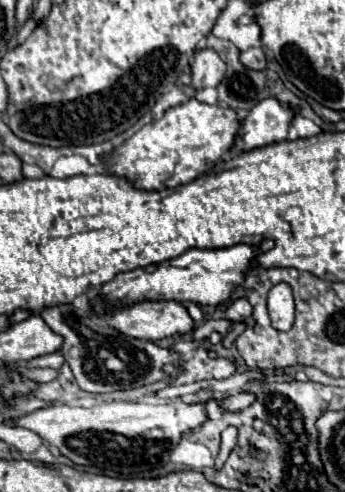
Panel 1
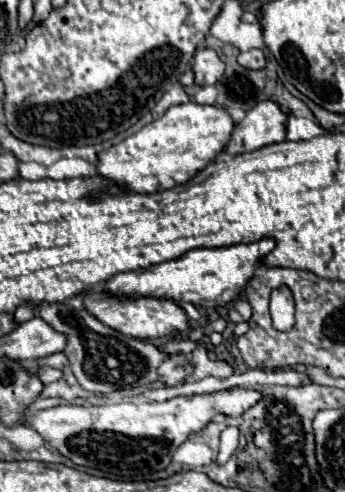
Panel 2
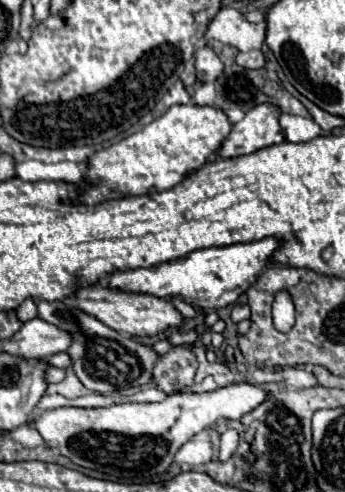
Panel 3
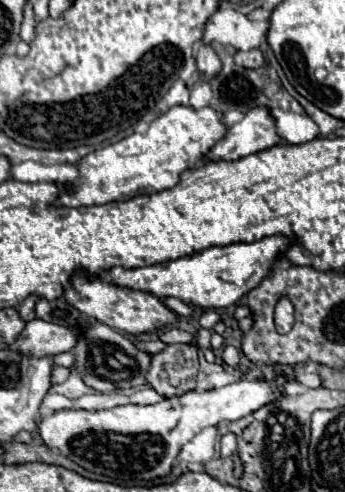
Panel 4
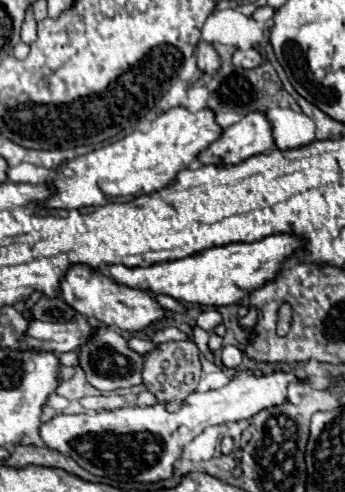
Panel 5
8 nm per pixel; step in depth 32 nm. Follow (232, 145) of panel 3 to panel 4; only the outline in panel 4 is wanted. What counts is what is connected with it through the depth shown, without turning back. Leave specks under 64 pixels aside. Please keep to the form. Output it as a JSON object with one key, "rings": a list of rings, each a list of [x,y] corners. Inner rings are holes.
{"rings":[[[252,108],[242,122],[228,128],[228,134],[210,152],[212,160],[238,160],[256,154],[264,148],[272,148],[280,142],[276,132],[276,120],[270,108]]]}

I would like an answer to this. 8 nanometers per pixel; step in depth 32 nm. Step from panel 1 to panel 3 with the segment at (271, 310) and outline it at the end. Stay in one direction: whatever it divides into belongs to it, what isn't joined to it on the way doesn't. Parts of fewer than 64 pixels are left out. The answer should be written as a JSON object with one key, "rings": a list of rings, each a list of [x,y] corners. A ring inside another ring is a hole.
{"rings":[[[286,290],[274,294],[274,328],[288,332],[295,324],[295,307]]]}

